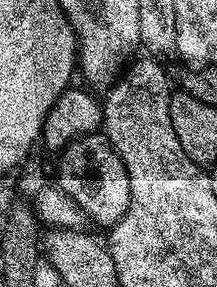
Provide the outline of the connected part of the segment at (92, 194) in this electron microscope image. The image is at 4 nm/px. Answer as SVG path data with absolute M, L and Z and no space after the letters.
M97 134L81 137L80 140L72 140L69 147L60 153L61 161L57 164L56 183L60 189L68 193L85 212L90 221L102 224L105 230L118 224L127 214L129 195L131 188L127 178L127 170L121 172L123 162L112 144L105 148L105 138Z

